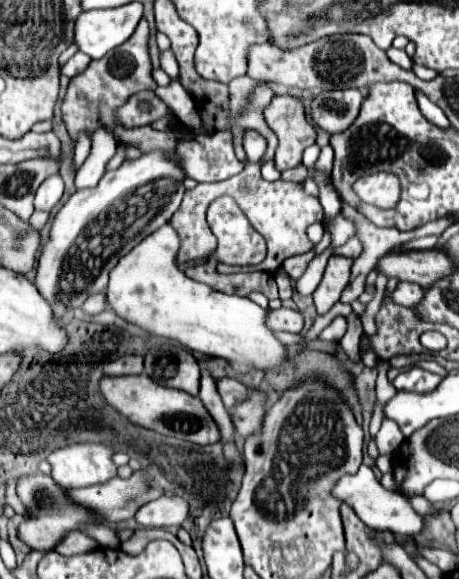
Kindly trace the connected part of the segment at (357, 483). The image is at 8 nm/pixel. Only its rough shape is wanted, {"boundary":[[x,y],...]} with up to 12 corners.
{"boundary":[[368,465],[334,487],[376,531],[412,535],[426,521]]}

